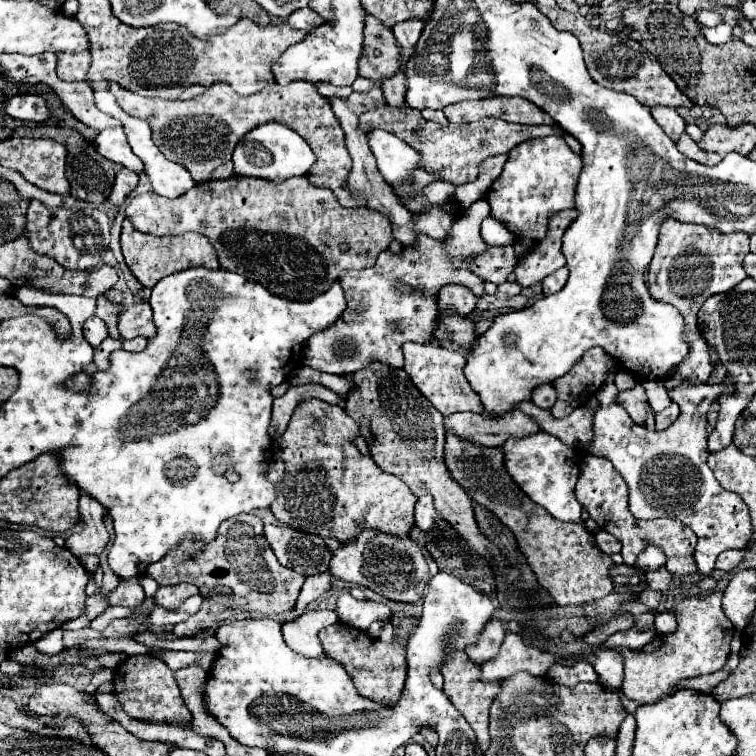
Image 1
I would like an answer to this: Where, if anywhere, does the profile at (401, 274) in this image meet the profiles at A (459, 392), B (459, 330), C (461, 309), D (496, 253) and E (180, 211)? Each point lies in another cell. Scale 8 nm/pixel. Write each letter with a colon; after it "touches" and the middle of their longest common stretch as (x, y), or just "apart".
A: touches (412, 342)
B: touches (435, 329)
C: touches (449, 285)
D: touches (471, 261)
E: touches (362, 268)

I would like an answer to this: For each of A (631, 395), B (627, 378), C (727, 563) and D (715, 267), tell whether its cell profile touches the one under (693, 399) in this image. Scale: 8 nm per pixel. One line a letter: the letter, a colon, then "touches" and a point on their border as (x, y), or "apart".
A: touches (627, 411)
B: touches (614, 380)
C: touches (726, 550)
D: touches (687, 382)

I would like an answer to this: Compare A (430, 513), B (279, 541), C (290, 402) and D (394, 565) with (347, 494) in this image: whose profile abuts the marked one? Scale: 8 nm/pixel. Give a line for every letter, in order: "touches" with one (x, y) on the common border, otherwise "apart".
A: touches (413, 511)
B: touches (304, 531)
C: touches (299, 403)
D: touches (377, 532)

